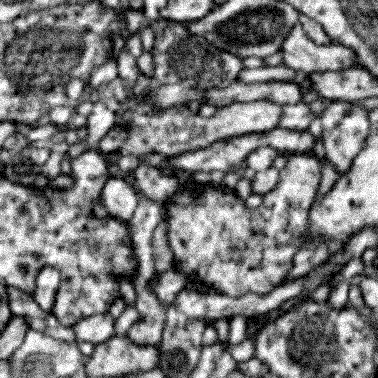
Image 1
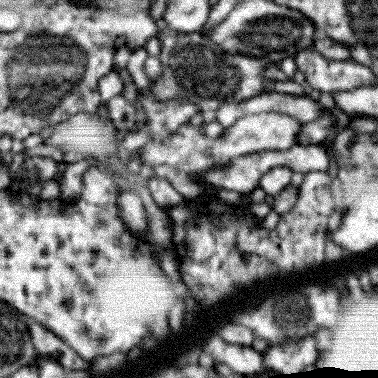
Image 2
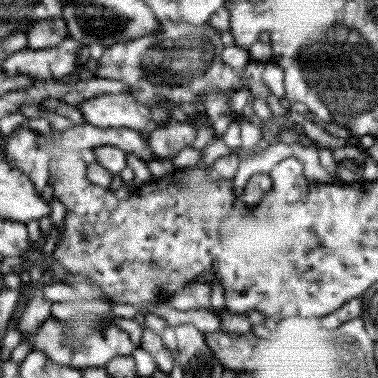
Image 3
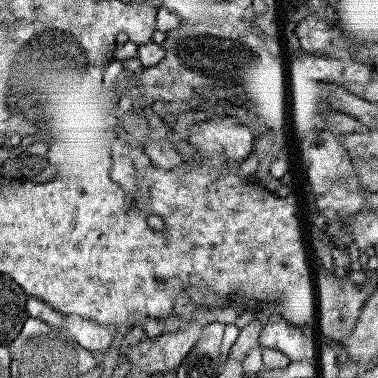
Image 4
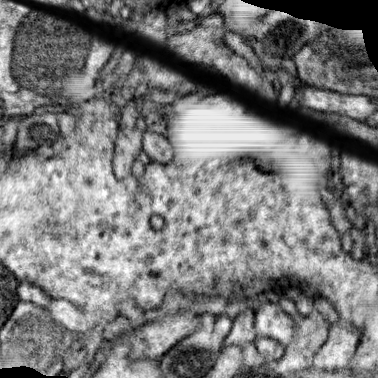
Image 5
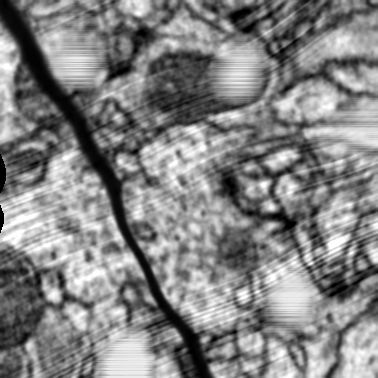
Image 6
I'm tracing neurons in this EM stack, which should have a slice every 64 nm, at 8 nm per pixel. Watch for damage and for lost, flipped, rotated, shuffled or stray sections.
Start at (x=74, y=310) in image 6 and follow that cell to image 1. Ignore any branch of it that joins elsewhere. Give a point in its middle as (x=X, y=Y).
(x=98, y=329)

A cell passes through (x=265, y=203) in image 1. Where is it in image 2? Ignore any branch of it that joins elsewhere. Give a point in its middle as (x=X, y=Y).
(x=228, y=261)

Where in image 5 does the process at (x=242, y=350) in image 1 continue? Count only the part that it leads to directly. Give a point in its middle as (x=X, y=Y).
(x=251, y=357)

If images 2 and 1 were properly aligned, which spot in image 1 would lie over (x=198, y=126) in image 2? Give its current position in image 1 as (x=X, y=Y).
(x=188, y=110)

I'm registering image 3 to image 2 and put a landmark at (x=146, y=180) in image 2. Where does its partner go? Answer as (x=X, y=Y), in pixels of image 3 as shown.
(x=241, y=163)

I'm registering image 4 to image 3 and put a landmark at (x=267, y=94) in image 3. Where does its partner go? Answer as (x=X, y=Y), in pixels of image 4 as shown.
(x=118, y=90)

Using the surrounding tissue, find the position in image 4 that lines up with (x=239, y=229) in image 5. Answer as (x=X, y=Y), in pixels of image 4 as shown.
(x=264, y=251)

